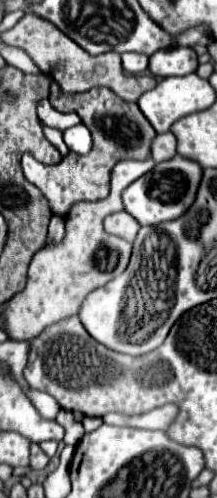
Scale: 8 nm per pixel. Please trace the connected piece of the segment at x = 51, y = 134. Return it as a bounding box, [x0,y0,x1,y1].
[44,126,68,156]

